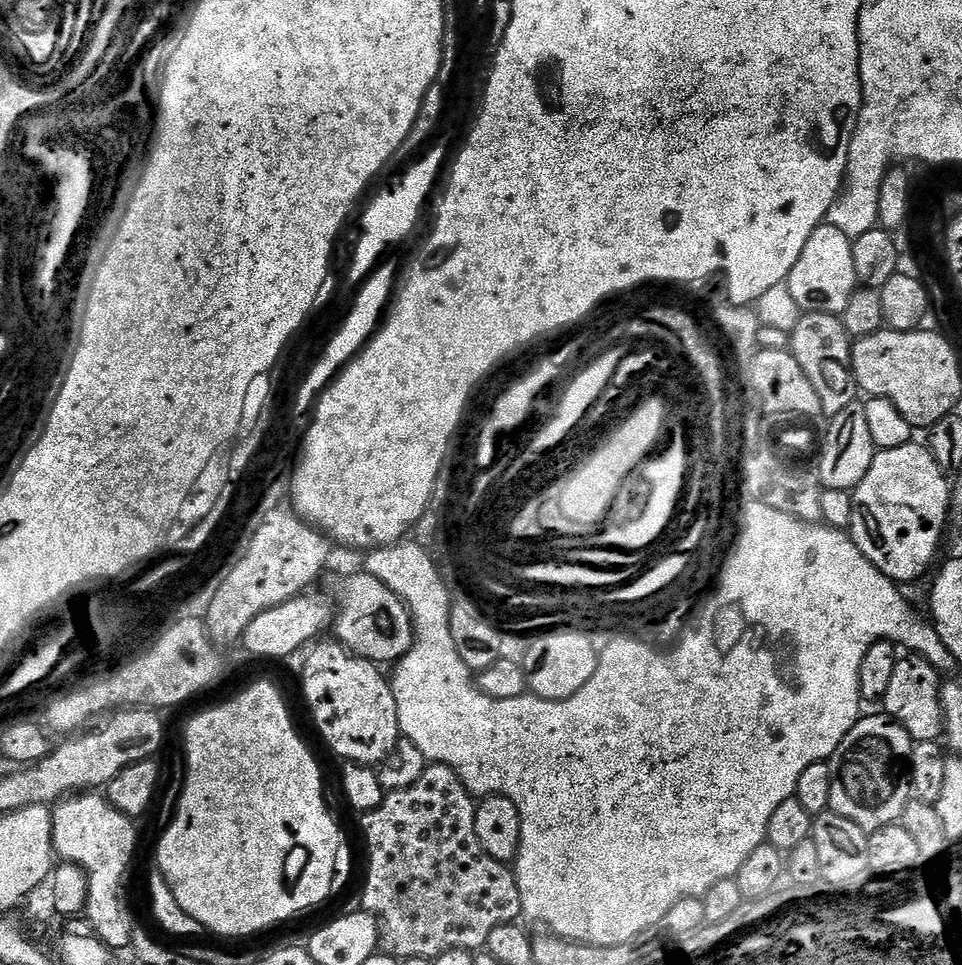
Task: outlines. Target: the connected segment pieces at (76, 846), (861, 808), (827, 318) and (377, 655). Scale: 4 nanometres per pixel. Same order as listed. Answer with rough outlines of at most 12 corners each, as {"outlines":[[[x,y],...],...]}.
{"outlines":[[[104,794],[51,809],[61,861],[88,875],[86,917],[107,948],[134,921],[120,887],[136,852],[133,817]],[[861,715],[830,761],[831,811],[866,833],[913,799],[912,735]],[[805,312],[790,353],[825,417],[858,396],[840,316]],[[367,570],[342,577],[335,639],[392,666],[416,636],[412,615]]]}

